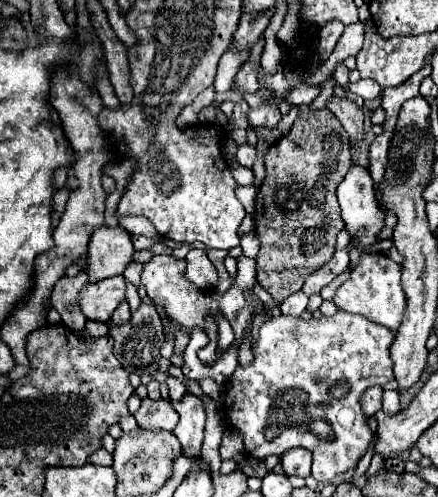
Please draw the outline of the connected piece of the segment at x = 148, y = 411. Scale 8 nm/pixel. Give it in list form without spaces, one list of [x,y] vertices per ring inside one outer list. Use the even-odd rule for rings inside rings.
[[[144,398],[142,406],[134,414],[134,418],[142,428],[150,428],[150,430],[162,428],[162,430],[172,432],[174,426],[178,424],[178,412],[172,408],[172,404],[168,400]]]

